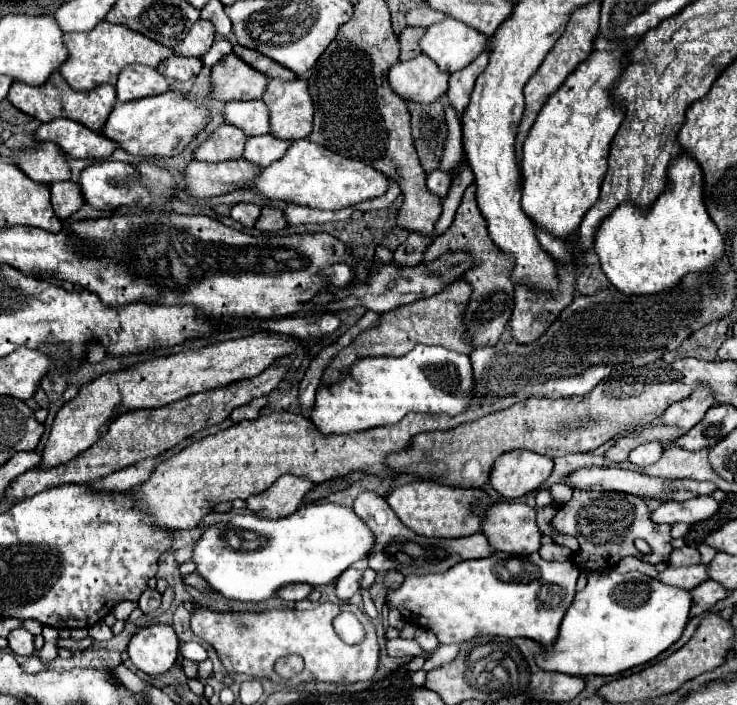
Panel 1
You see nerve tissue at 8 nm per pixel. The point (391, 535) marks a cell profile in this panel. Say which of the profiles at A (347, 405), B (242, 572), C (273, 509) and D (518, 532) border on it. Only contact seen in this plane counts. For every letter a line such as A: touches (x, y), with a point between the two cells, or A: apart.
A: apart
B: touches (368, 527)
C: apart
D: touches (487, 540)

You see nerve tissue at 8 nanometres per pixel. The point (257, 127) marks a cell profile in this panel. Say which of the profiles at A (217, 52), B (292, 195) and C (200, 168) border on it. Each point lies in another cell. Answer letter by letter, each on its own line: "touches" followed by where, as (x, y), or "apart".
A: apart
B: apart
C: apart

